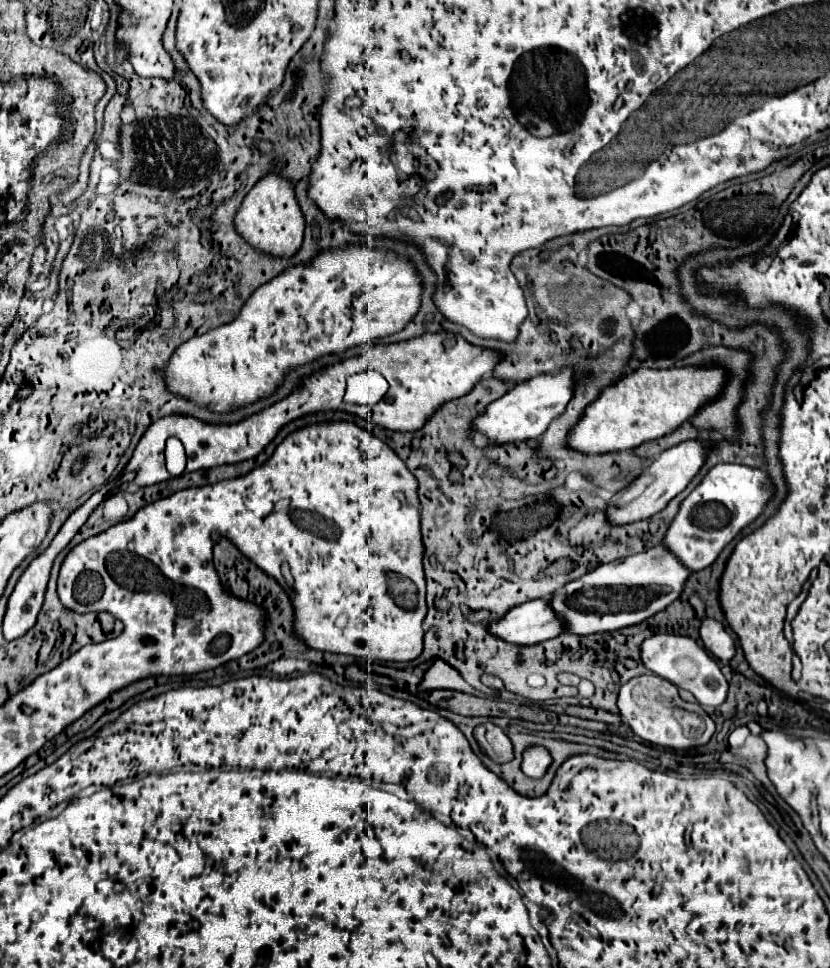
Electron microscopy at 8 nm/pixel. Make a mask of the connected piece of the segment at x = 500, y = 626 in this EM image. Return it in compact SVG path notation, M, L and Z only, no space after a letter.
M537 598L511 608L509 614L493 622L489 630L513 644L539 644L563 634L565 624L555 616L549 598Z

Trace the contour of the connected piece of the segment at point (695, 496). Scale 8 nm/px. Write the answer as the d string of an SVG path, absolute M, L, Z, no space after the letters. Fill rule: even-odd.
M717 464L709 470L703 482L681 502L679 514L665 534L665 544L689 570L703 570L717 560L721 550L745 526L759 518L773 494L775 486L767 470L745 464Z

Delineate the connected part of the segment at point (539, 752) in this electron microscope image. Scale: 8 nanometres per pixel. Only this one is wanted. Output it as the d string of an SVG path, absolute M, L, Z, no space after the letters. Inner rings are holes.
M529 746L523 752L521 770L529 778L543 778L553 764L553 758L545 746Z

